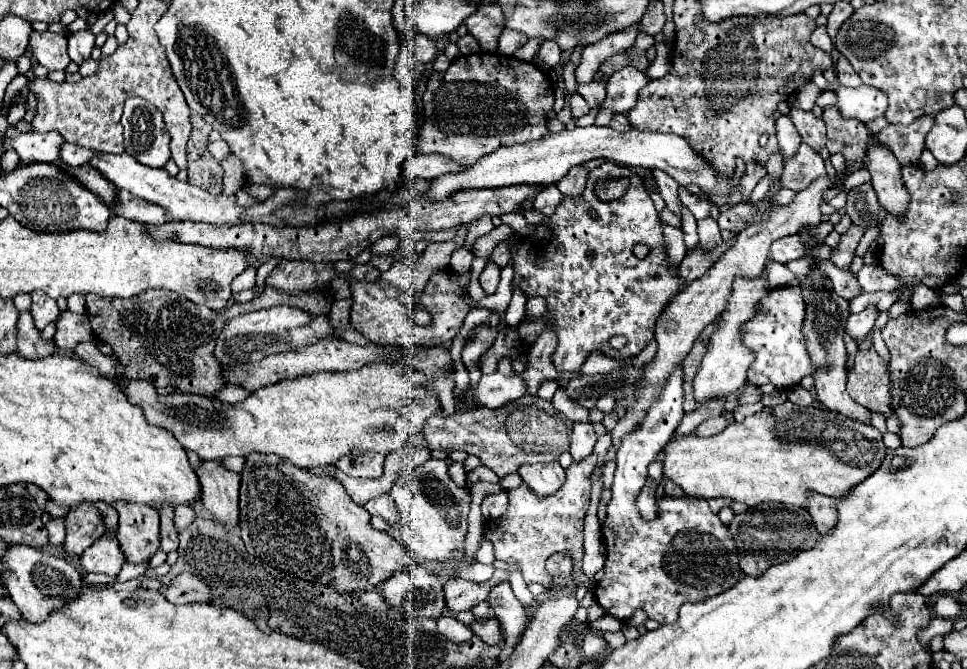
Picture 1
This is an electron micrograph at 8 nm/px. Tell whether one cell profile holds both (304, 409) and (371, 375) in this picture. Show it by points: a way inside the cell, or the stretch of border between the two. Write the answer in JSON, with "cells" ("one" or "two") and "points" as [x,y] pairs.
{"cells":"one","points":[[308,411]]}

